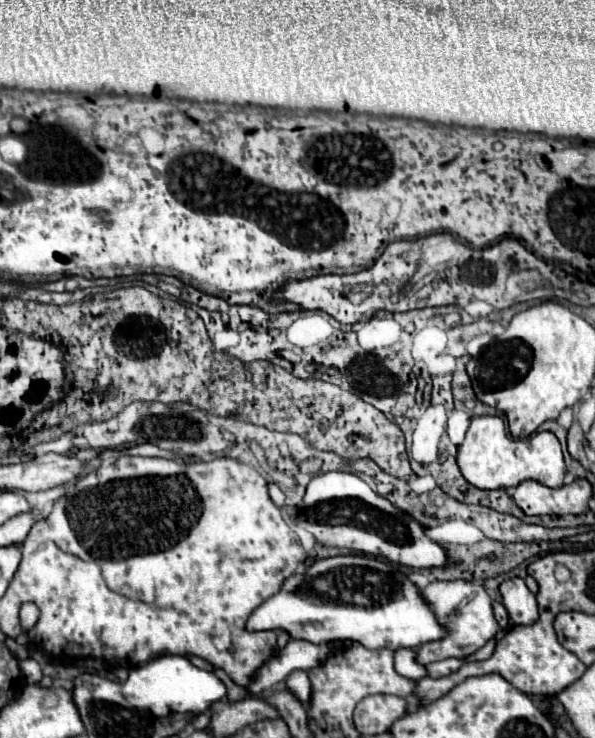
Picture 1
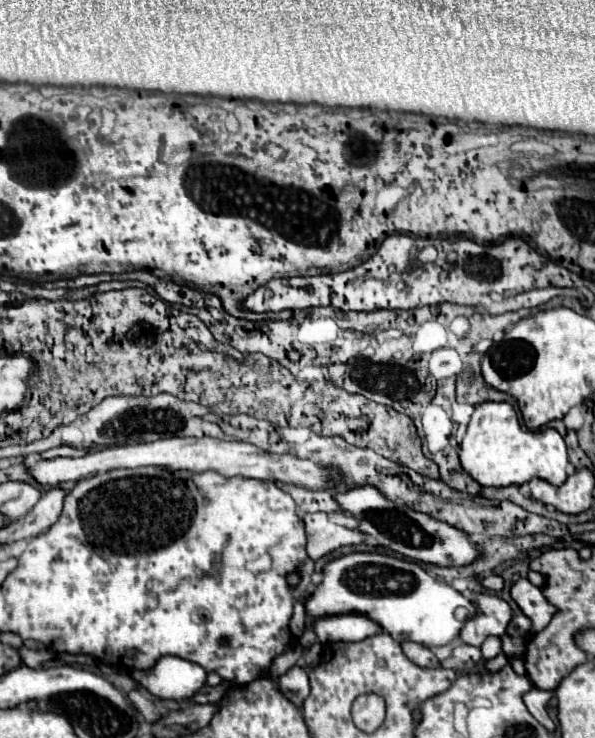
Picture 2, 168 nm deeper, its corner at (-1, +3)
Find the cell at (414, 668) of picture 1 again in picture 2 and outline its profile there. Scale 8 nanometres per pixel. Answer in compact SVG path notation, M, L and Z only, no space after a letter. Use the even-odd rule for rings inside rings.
M405 641L401 647L403 647L403 653L405 653L413 663L417 663L419 667L437 667L437 665L439 665L439 659L437 659L437 657L433 655L433 651L427 649L425 645Z

